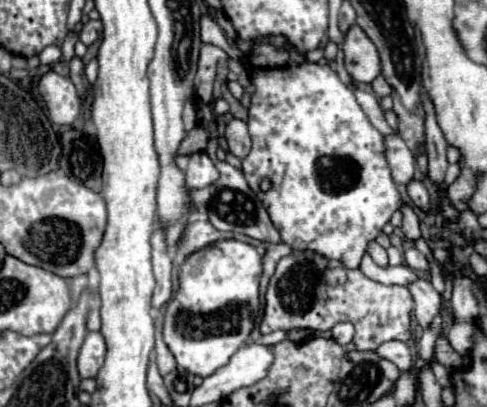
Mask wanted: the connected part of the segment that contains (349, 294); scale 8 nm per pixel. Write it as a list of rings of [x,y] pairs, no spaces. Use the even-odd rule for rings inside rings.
[[[304,251],[304,257],[288,255],[278,261],[274,275],[270,277],[268,289],[266,289],[266,307],[264,317],[260,323],[260,333],[272,333],[276,329],[314,329],[314,331],[326,331],[332,329],[340,321],[350,321],[356,327],[354,333],[354,345],[358,351],[374,351],[384,341],[408,341],[410,339],[410,313],[412,313],[412,297],[406,287],[402,285],[382,285],[372,279],[368,279],[360,269],[346,269],[340,261],[328,261],[326,257]]]

